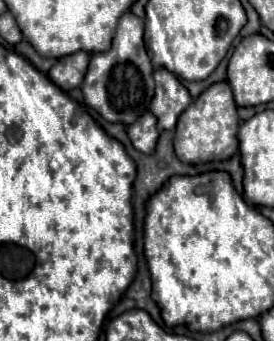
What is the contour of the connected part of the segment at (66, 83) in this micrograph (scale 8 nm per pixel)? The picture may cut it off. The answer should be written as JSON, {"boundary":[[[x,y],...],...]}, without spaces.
{"boundary":[[[86,51],[72,53],[68,57],[58,59],[58,63],[48,71],[48,77],[52,77],[54,85],[60,85],[64,91],[72,91],[78,87],[84,79],[84,69],[88,69],[90,55]]]}

